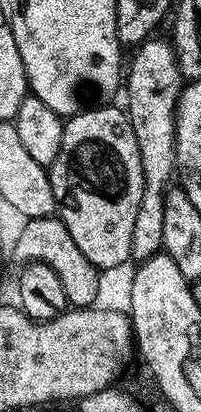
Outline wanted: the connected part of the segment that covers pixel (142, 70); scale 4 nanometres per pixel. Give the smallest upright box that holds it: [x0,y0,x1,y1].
[127,39,183,263]

